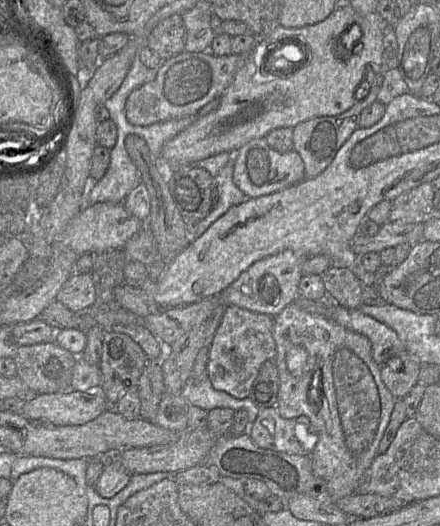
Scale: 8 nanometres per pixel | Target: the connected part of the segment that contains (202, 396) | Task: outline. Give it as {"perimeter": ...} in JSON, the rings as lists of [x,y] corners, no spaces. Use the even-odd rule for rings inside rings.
{"perimeter":[[[191,376],[184,385],[181,396],[191,405],[206,411],[214,408],[230,408],[234,411],[244,409],[248,413],[248,421],[245,433],[249,433],[251,425],[254,423],[259,408],[247,397],[243,399],[235,398],[224,391],[216,390],[208,376],[201,381],[192,381]]]}

